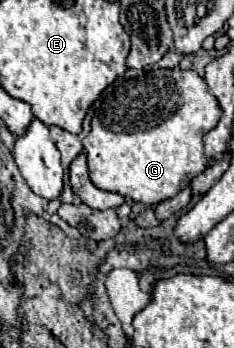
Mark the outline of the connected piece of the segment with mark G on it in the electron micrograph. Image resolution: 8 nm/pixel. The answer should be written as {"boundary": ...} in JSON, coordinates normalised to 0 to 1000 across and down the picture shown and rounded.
{"boundary":[[[632,201],[581,224],[470,247],[427,270],[427,287],[402,293],[393,368],[350,402],[393,529],[410,540],[504,552],[573,580],[615,580],[641,592],[752,563],[812,529],[829,506],[846,506],[846,494],[863,494],[863,483],[880,483],[889,460],[872,448],[863,397],[915,368],[915,356],[932,356],[932,333],[932,287],[897,276],[880,236],[829,201]]]}

